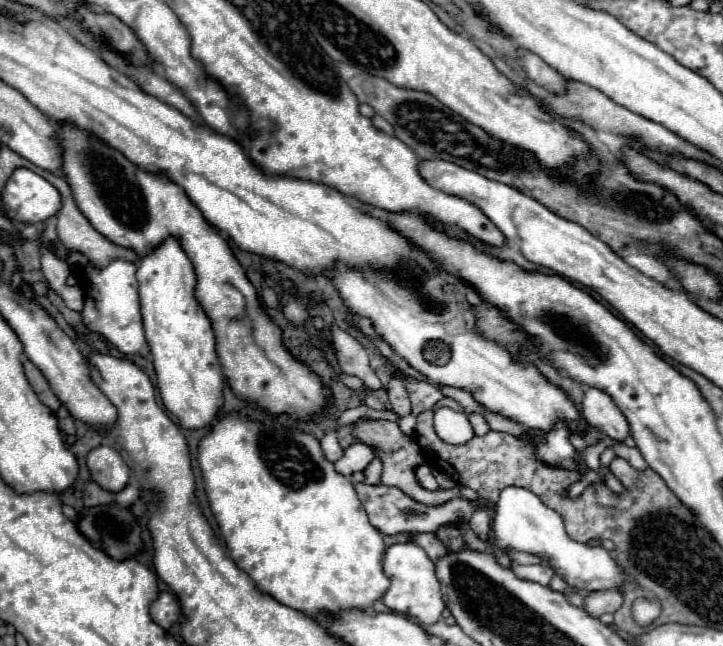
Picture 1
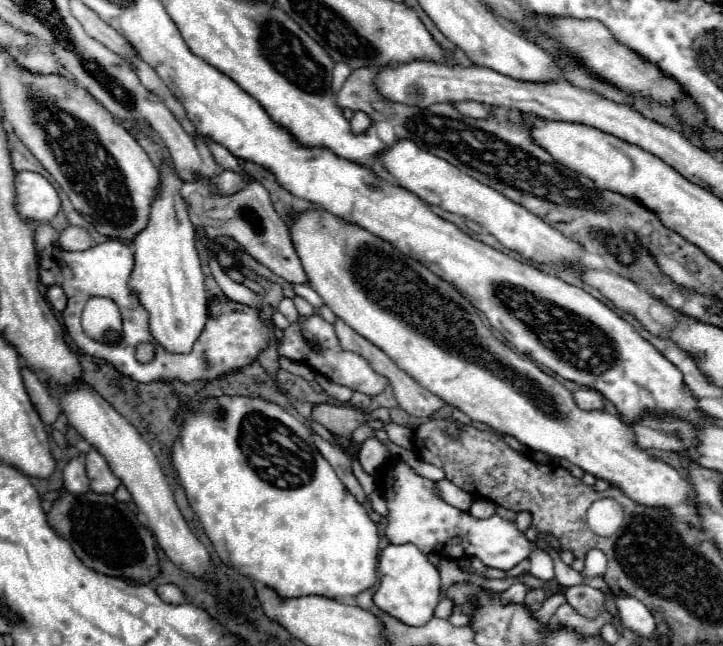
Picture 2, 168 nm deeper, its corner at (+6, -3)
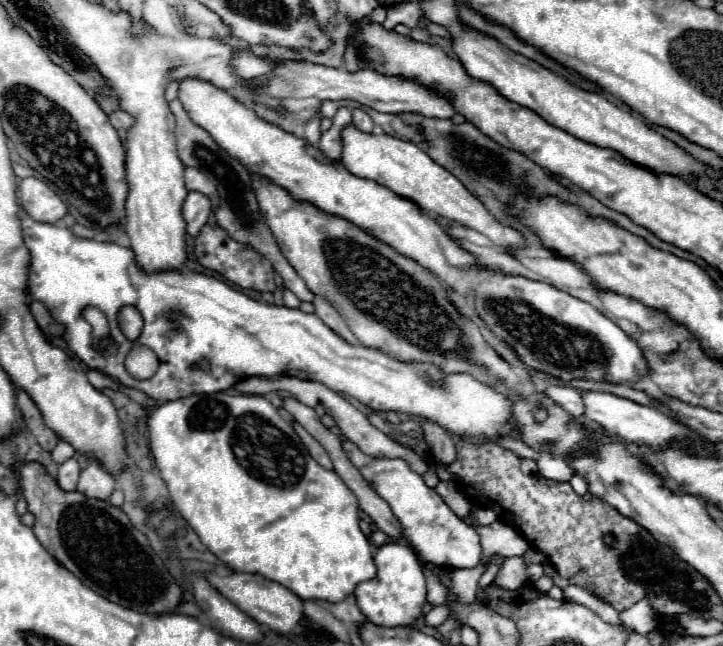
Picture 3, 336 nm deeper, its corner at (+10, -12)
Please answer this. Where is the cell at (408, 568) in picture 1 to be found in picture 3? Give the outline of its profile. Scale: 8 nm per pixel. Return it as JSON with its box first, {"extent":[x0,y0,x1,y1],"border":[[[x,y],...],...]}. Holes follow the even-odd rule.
{"extent":[354,542,426,628],"border":[[[388,542],[376,550],[374,562],[378,568],[376,578],[358,584],[358,588],[354,592],[360,612],[372,624],[380,624],[386,628],[398,628],[398,626],[410,628],[410,626],[414,626],[416,620],[424,616],[422,608],[426,604],[426,580],[424,580],[422,564],[418,562],[416,554],[404,544]]]}

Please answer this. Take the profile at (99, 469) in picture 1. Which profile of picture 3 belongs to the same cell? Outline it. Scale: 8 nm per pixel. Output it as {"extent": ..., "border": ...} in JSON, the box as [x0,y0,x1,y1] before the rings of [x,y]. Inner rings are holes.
{"extent":[78,460,114,500],"border":[[[90,460],[90,464],[82,470],[78,480],[78,492],[82,492],[88,498],[108,500],[114,492],[114,476],[104,470],[96,460]]]}

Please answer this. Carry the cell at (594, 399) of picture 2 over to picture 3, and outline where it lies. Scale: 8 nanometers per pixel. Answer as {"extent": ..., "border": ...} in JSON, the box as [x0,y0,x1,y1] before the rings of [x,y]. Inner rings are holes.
{"extent":[546,386,584,418],"border":[[[550,386],[550,388],[546,388],[546,394],[556,404],[560,404],[566,412],[570,412],[574,418],[582,418],[584,402],[582,402],[582,396],[580,396],[580,392],[576,388],[570,388],[570,386]]]}

